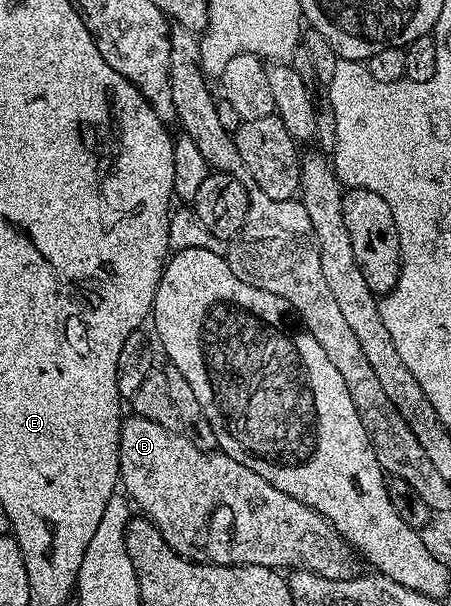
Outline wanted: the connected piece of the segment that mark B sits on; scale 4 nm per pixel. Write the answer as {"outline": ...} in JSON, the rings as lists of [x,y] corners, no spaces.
{"outline":[[[134,413],[128,414],[124,418],[123,428],[119,430],[119,482],[126,498],[135,507],[136,505],[139,506],[144,512],[139,511],[155,524],[158,538],[186,562],[216,563],[217,565],[265,565],[276,569],[287,567],[286,569],[291,571],[312,571],[321,577],[329,577],[330,579],[349,579],[356,574],[356,556],[353,554],[353,549],[340,537],[335,526],[325,517],[321,517],[321,513],[301,505],[301,501],[281,493],[281,489],[273,489],[273,485],[269,485],[269,481],[265,481],[265,477],[257,477],[257,473],[253,473],[253,469],[245,469],[245,465],[233,461],[233,457],[222,454],[218,450],[202,451],[197,449],[197,446],[191,444],[178,430],[157,425],[157,421],[149,421]]]}

